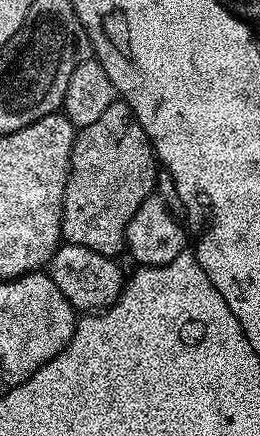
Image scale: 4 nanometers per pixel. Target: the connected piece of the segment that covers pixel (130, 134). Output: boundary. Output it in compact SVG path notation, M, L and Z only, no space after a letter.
M120 100L113 102L111 108L107 108L107 112L103 112L103 116L99 116L99 120L95 120L95 124L87 124L86 126L80 127L80 129L76 131L73 139L73 151L71 152L71 160L69 161L69 183L65 186L65 199L63 200L63 208L61 209L62 239L71 244L79 244L91 252L99 252L108 258L117 258L118 255L125 250L125 229L131 220L131 216L135 216L139 204L143 204L143 200L154 193L157 184L158 169L159 163L157 156L153 153L153 146L149 142L147 132L143 132L143 128L139 124L139 120L133 114L131 107Z

